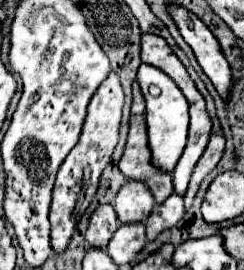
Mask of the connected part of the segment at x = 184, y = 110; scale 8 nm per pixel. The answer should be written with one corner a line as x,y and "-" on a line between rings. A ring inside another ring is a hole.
141,64
137,72
137,82
147,102
147,132
149,132
149,148
151,148
153,164
167,172
173,172
187,142
189,104
181,94
181,90
173,84
173,80
165,72
157,70
155,66

